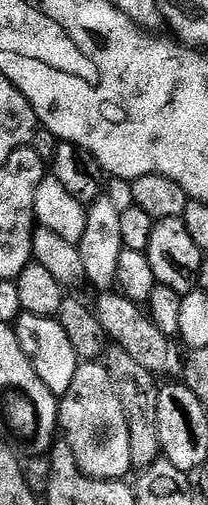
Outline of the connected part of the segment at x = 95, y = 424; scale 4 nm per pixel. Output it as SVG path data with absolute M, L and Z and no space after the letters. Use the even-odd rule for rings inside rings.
M99 360L84 361L69 384L69 392L57 402L57 426L63 430L66 449L73 452L80 470L89 478L123 480L133 470L130 454L129 424L110 376Z

